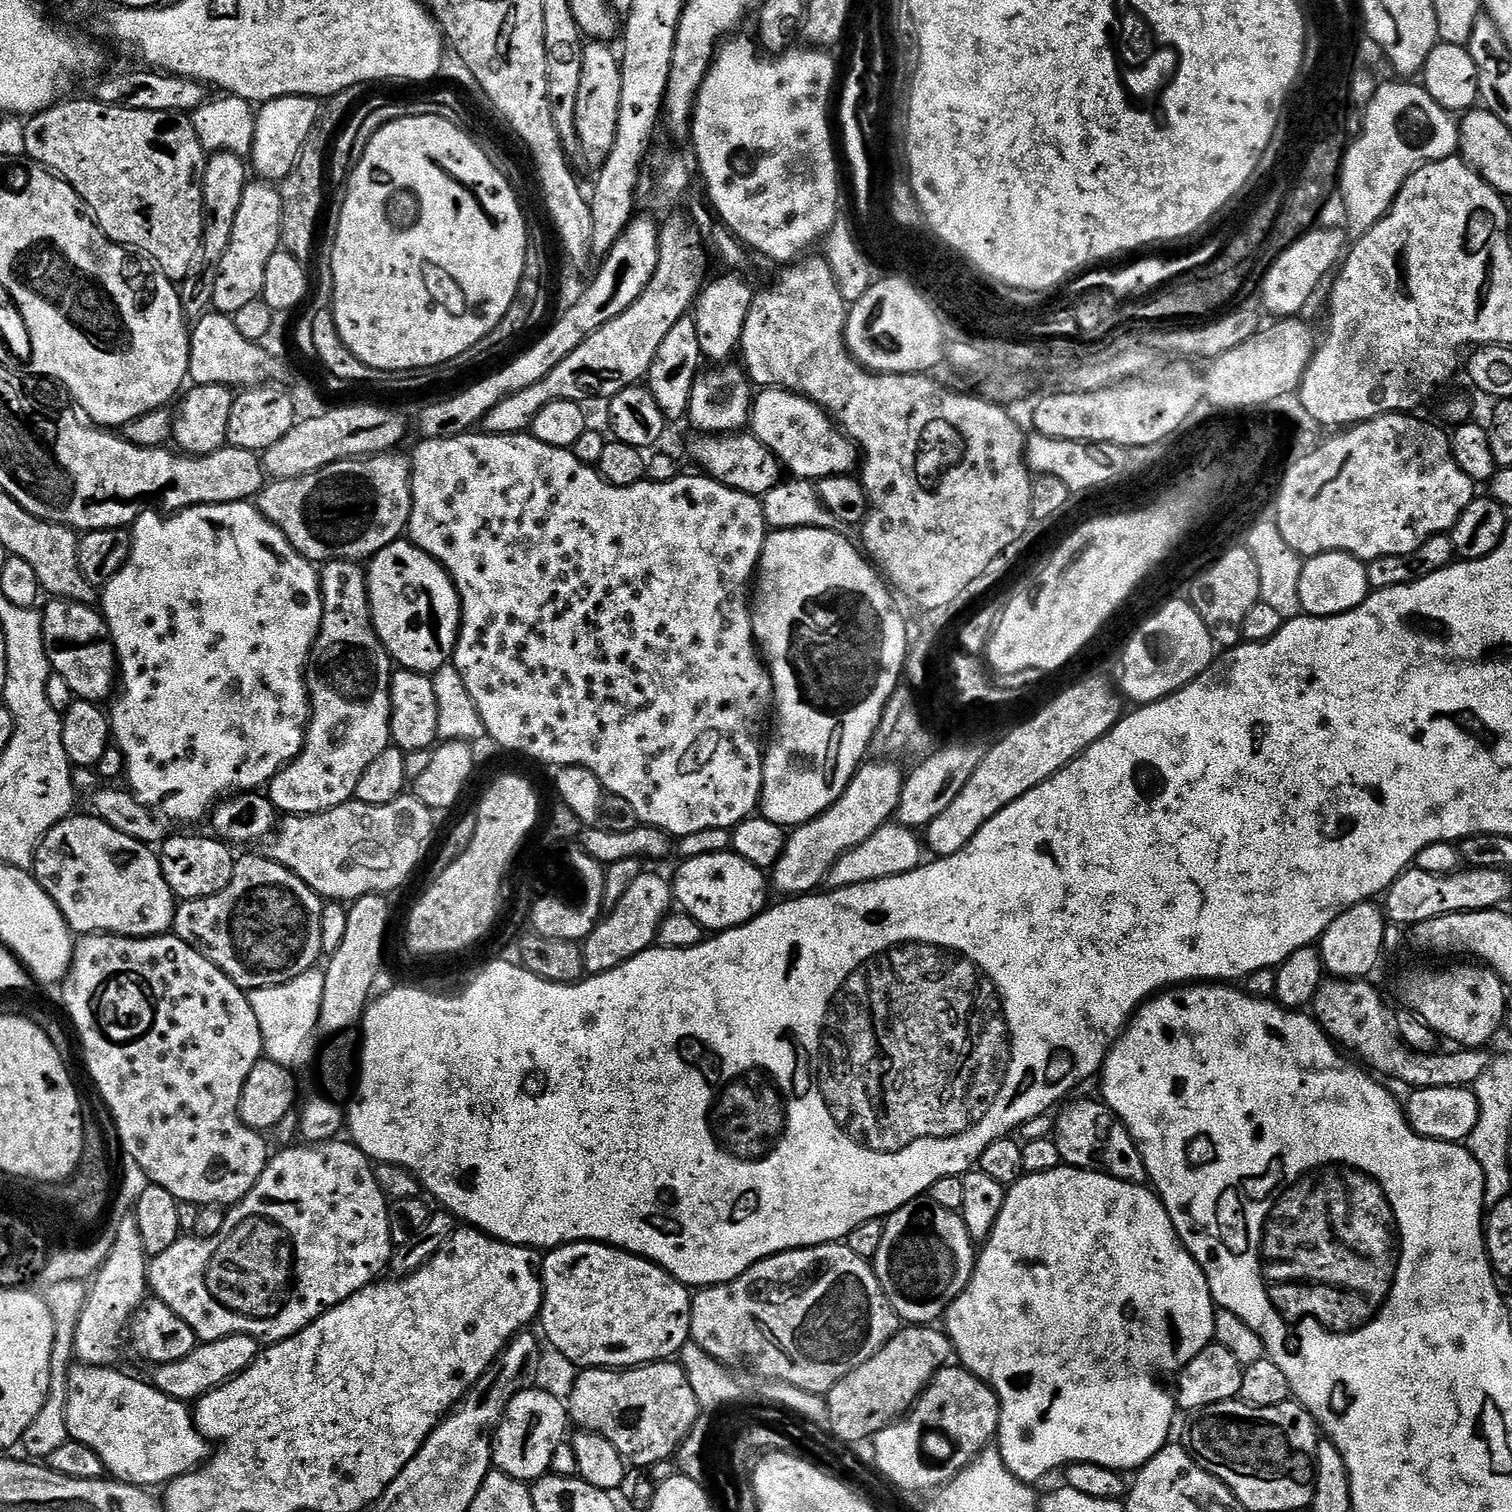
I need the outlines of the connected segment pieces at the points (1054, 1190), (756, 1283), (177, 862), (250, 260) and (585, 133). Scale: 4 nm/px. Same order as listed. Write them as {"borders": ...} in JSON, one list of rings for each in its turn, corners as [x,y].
{"borders":[[[[1061,1166],[1046,1174],[1025,1174],[1005,1191],[1002,1214],[998,1214],[994,1230],[979,1249],[970,1282],[948,1307],[946,1335],[952,1342],[955,1359],[995,1390],[1000,1403],[1000,1456],[1018,1479],[1037,1482],[1050,1475],[1055,1468],[1063,1470],[1070,1464],[1097,1464],[1128,1474],[1128,1471],[1131,1473],[1143,1468],[1150,1458],[1154,1458],[1154,1454],[1158,1454],[1158,1450],[1169,1443],[1172,1419],[1178,1415],[1175,1399],[1164,1393],[1162,1385],[1156,1384],[1156,1372],[1179,1373],[1203,1348],[1207,1348],[1214,1337],[1217,1311],[1206,1274],[1185,1250],[1179,1234],[1174,1230],[1174,1222],[1170,1222],[1166,1206],[1151,1187],[1122,1182],[1101,1172]]],[[[833,1242],[816,1244],[813,1248],[794,1248],[790,1252],[779,1252],[776,1256],[767,1256],[766,1259],[750,1266],[750,1270],[746,1270],[728,1284],[714,1284],[711,1288],[699,1289],[692,1296],[692,1334],[690,1340],[691,1343],[698,1345],[706,1354],[710,1354],[729,1369],[749,1368],[750,1371],[764,1376],[760,1378],[765,1381],[789,1384],[807,1392],[826,1394],[843,1376],[850,1374],[850,1370],[857,1368],[863,1360],[870,1359],[886,1342],[890,1342],[890,1338],[896,1335],[901,1327],[902,1321],[888,1304],[886,1294],[876,1277],[875,1267],[869,1261],[858,1258],[858,1254],[854,1254],[854,1250],[850,1250],[847,1243]]],[[[172,834],[159,845],[158,855],[162,874],[177,901],[201,900],[218,894],[226,890],[226,886],[230,886],[230,878],[234,874],[237,857],[232,856],[233,849],[225,841],[208,836]]],[[[250,182],[244,187],[242,200],[234,218],[230,246],[222,254],[220,267],[214,277],[214,294],[211,307],[219,313],[231,314],[242,306],[261,299],[262,281],[266,278],[266,262],[281,247],[282,202],[280,193],[271,183]]],[[[588,42],[582,54],[582,86],[578,86],[578,98],[574,110],[578,152],[584,155],[592,170],[599,169],[614,146],[614,134],[618,134],[618,102],[622,94],[620,58],[608,42]]]]}

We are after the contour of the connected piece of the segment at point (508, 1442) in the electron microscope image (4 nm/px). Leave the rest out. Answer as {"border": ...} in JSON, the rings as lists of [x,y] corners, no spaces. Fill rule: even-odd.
{"border":[[[535,1386],[517,1394],[506,1406],[496,1439],[492,1441],[492,1463],[495,1471],[505,1472],[510,1478],[535,1482],[549,1475],[554,1450],[565,1443],[569,1435],[570,1417],[565,1401],[544,1393]],[[566,1435],[566,1436],[564,1436]]]}

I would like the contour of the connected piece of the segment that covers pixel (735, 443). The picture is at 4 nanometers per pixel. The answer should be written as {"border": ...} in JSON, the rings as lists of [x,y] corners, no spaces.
{"border":[[[696,434],[693,437],[688,444],[688,452],[692,455],[693,462],[700,467],[697,469],[703,475],[712,477],[719,484],[725,484],[726,487],[738,490],[742,494],[763,498],[770,490],[774,490],[776,484],[781,483],[782,465],[780,460],[758,437],[751,434]]]}

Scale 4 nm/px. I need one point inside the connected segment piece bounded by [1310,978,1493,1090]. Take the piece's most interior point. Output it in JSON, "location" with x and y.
{"location":[1350,1012]}

